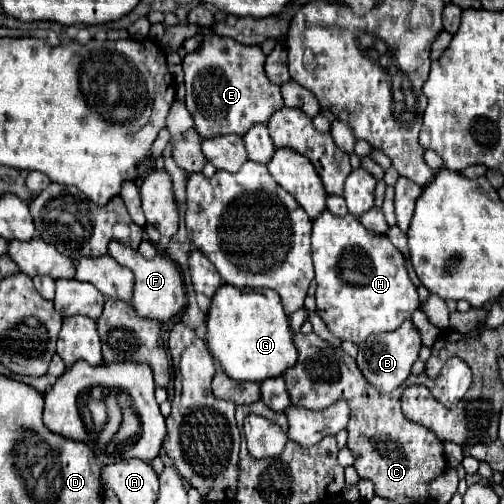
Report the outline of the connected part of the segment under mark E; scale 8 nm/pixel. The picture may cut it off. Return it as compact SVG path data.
M210 36L202 46L184 56L184 82L186 82L186 108L194 118L194 128L202 138L238 134L272 116L284 106L280 88L270 84L264 74L264 52L260 46L246 46L234 38Z

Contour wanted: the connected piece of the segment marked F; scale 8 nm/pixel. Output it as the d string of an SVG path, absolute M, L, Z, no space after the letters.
M112 240L108 244L108 254L122 266L126 266L128 270L132 270L134 274L134 290L132 290L132 308L136 310L138 316L142 318L150 318L150 320L158 320L158 322L166 322L170 320L174 314L178 314L184 304L186 304L186 296L184 296L184 286L182 286L182 278L180 272L176 268L176 264L166 258L166 256L154 256L152 260L146 260L138 250L132 250L116 240Z

